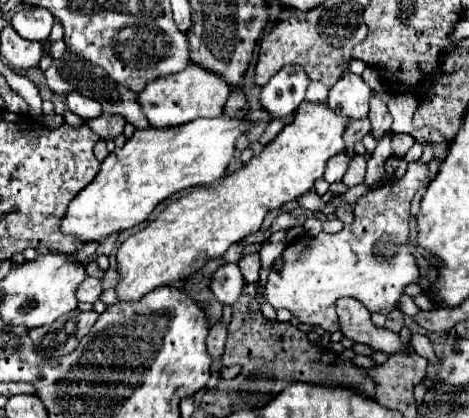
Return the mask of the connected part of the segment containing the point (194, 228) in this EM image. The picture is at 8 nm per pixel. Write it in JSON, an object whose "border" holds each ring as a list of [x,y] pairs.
{"border":[[[304,101],[290,125],[286,125],[272,143],[268,143],[260,155],[252,157],[244,167],[236,169],[228,177],[224,177],[218,185],[214,187],[196,187],[188,195],[172,201],[154,221],[150,221],[144,229],[128,237],[118,253],[118,283],[116,283],[116,295],[118,301],[130,303],[130,301],[140,301],[146,293],[154,291],[156,287],[162,285],[172,285],[176,281],[186,281],[190,275],[200,271],[206,261],[214,257],[222,257],[226,249],[244,239],[246,235],[256,233],[262,227],[262,221],[266,217],[266,211],[280,209],[284,203],[294,201],[302,193],[310,191],[314,181],[324,175],[326,161],[338,153],[346,151],[344,145],[344,131],[346,131],[348,119],[344,115],[334,113],[328,103],[308,103]]]}

